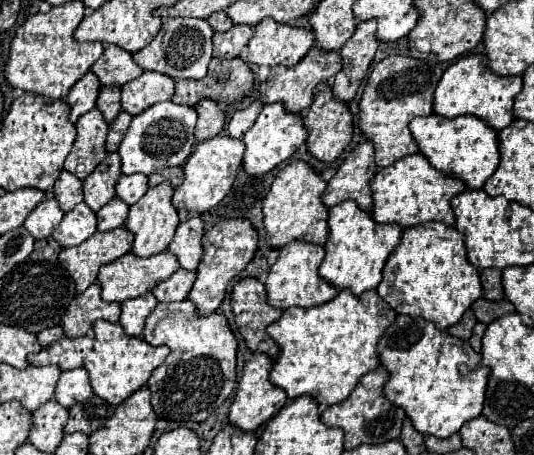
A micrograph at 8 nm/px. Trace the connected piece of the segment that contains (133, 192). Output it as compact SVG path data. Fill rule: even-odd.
M133 173L133 175L121 175L119 181L117 181L117 197L123 199L125 203L133 205L137 203L145 191L149 189L149 183L147 183L147 175L141 175L141 173Z

